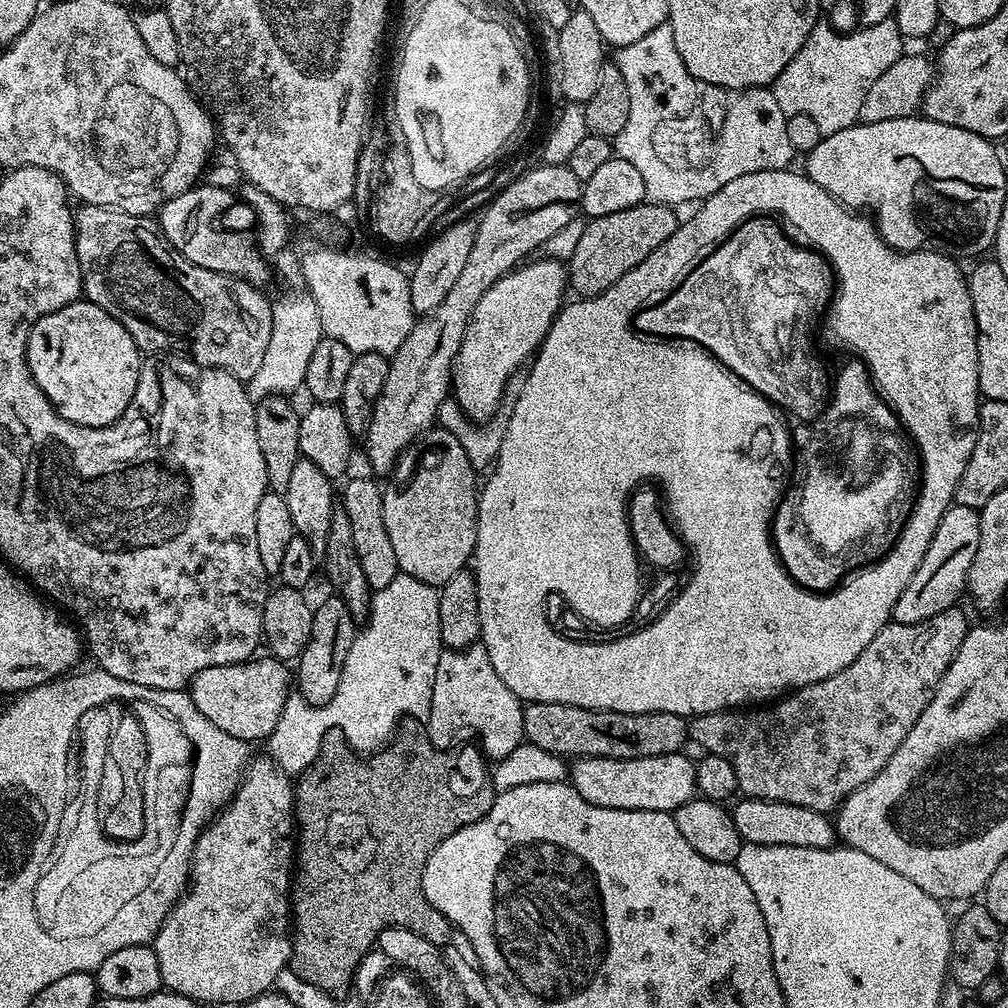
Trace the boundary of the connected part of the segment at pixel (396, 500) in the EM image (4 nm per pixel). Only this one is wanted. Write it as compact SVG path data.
M439 426L425 432L409 448L404 449L403 454L396 462L395 468L387 477L387 480L389 479L388 485L385 483L382 488L384 494L382 498L382 522L386 522L386 534L390 534L390 543L394 545L394 558L398 558L398 566L403 575L418 578L418 582L439 586L450 582L450 578L454 578L454 574L463 572L469 567L476 550L476 502L478 499L478 480L476 484L476 476L478 476L477 469L473 468L470 458L466 458L466 450L462 450L462 442L458 442L458 438L454 438L454 434L450 434Z

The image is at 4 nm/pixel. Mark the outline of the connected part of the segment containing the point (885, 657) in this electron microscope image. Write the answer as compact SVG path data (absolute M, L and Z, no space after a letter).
M960 606L947 608L942 610L942 614L934 614L934 618L926 618L922 622L913 624L888 623L882 630L878 630L878 634L874 634L870 646L866 646L866 650L862 650L862 654L858 654L858 658L854 658L854 662L850 662L850 666L846 666L846 670L838 670L838 674L830 674L830 678L822 678L822 682L814 682L805 688L795 689L767 706L752 706L747 710L725 710L693 716L688 726L691 743L701 744L709 756L726 758L726 762L730 762L730 766L734 766L734 774L738 774L738 786L745 797L754 800L777 800L794 806L806 806L810 810L818 810L825 814L831 813L840 807L840 803L854 789L870 782L870 778L877 776L882 770L882 766L886 766L886 762L890 762L890 754L894 754L894 750L898 750L898 746L902 746L902 738L906 738L906 734L910 734L914 722L918 722L922 710L926 710L930 698L934 698L938 682L942 682L958 646L962 646L970 627L970 621L964 617L962 608Z

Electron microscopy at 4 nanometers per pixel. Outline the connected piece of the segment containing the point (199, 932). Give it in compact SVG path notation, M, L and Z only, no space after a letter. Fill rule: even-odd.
M271 758L253 759L249 763L236 793L232 795L232 803L219 813L200 833L196 840L196 849L192 851L192 871L190 873L190 890L177 899L168 917L162 922L154 941L161 985L169 992L177 992L186 998L204 1004L240 1004L247 1005L249 1000L258 998L269 991L272 984L280 976L283 968L289 967L292 958L292 930L290 923L290 889L294 875L294 809L296 794L289 773L284 772Z

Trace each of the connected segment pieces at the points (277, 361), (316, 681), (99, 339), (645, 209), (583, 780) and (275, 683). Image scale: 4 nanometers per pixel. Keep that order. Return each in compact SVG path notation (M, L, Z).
M284 296L272 305L272 329L270 342L266 346L266 354L262 357L262 366L258 366L258 374L246 381L248 396L254 402L267 396L283 396L300 392L306 378L306 366L310 362L310 354L314 354L314 346L322 338L318 310L312 297Z
M331 594L319 605L315 605L310 626L310 638L298 658L294 668L294 684L299 695L308 699L310 704L322 705L330 702L334 694L338 694L338 682L342 679L342 666L346 666L346 654L350 654L350 646L354 646L354 638L358 631L358 621L352 617L346 602L339 594Z
M87 298L75 300L73 304L62 306L62 310L54 310L38 318L26 342L28 369L34 382L38 382L42 394L46 394L46 398L62 418L87 428L105 428L124 413L126 406L130 406L142 371L140 356L142 357L142 350L136 345L134 338L130 338L126 326L106 314L102 306L91 304Z
M649 201L615 214L593 217L585 223L581 241L568 261L569 287L579 297L597 296L665 244L680 225L671 205Z
M680 752L633 760L582 756L573 759L571 764L572 787L578 794L582 794L582 798L586 798L586 802L594 806L673 813L678 806L697 795L695 763Z
M275 658L268 660L249 659L242 664L210 666L199 672L190 685L190 695L194 706L202 710L205 718L210 718L214 726L234 734L234 738L249 742L267 741L269 734L278 726L278 718L289 698L290 672L285 661Z

